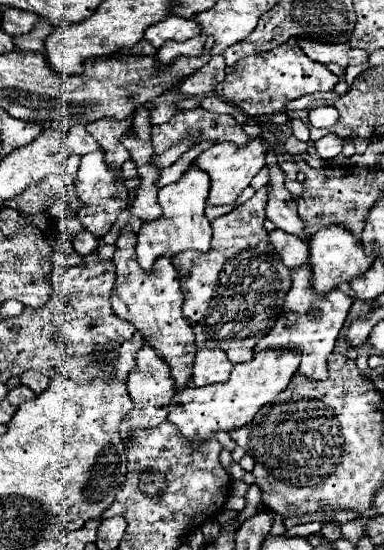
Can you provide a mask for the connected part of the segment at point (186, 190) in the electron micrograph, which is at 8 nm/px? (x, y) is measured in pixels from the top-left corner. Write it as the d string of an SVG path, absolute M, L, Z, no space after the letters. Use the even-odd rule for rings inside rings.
M192 164L188 166L188 170L182 174L178 182L168 184L158 192L158 204L162 206L162 216L158 216L158 220L152 220L150 224L142 224L138 232L136 256L144 270L150 270L156 258L160 256L172 258L186 248L196 248L198 252L210 250L212 228L210 228L210 220L204 216L208 190L210 190L210 176L206 176L202 168Z

